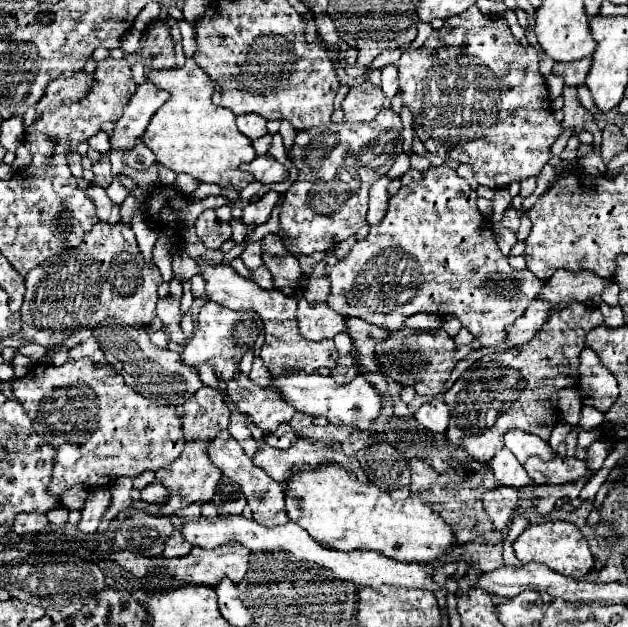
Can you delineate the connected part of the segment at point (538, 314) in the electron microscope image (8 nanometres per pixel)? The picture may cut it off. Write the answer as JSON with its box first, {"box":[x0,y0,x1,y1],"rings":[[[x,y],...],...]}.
{"box":[505,299,551,347],"rings":[[[539,299],[531,301],[523,317],[519,317],[519,321],[515,321],[511,329],[507,329],[505,347],[519,347],[529,343],[533,335],[541,329],[541,325],[549,319],[549,315],[551,315],[551,305],[547,301],[539,301]]]}

